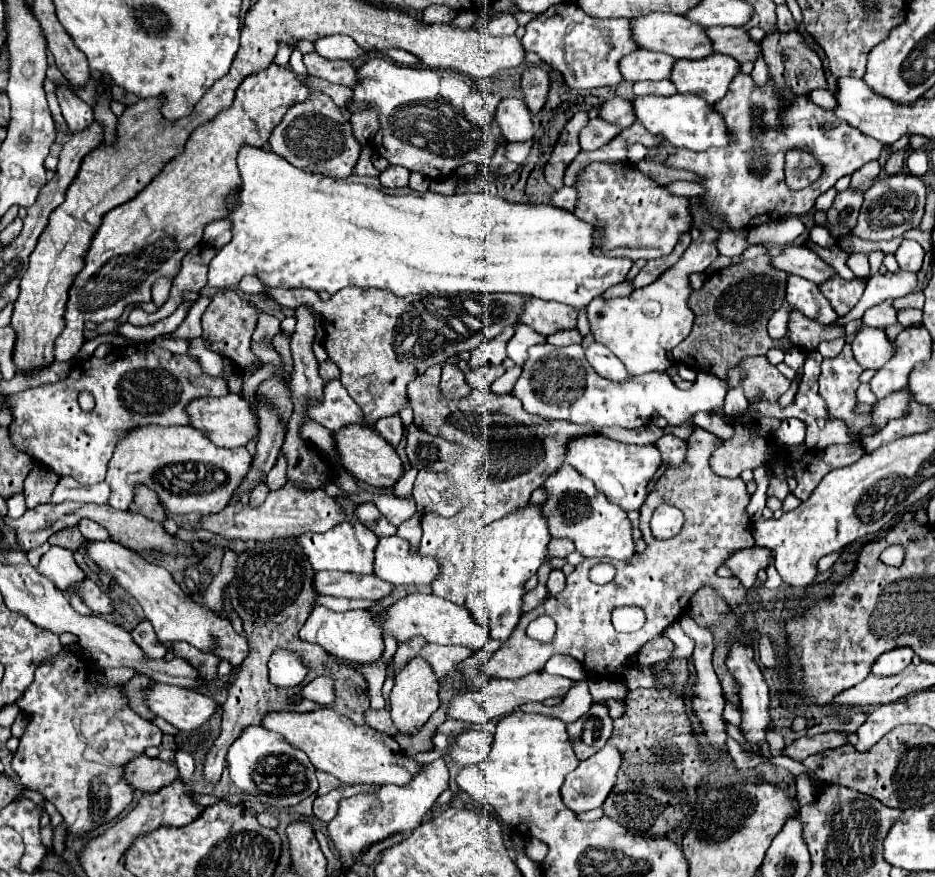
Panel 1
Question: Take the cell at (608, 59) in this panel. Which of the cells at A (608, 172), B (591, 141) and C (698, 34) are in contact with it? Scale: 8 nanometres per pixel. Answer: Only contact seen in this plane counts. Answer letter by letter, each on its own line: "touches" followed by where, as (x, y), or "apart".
A: apart
B: apart
C: touches (630, 34)

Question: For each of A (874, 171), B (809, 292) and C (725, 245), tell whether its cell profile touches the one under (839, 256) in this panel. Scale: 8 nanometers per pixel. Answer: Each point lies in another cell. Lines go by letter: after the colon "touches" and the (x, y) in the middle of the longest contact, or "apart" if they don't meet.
A: apart
B: apart
C: apart

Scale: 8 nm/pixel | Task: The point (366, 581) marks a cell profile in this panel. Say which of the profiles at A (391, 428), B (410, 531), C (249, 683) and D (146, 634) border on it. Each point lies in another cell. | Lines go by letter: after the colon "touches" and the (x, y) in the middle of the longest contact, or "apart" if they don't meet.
A: apart
B: apart
C: touches (312, 585)
D: apart

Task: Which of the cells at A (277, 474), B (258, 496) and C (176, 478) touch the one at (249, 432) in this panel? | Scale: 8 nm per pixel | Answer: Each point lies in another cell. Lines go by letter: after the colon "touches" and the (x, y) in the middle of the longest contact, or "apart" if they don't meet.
A: apart
B: apart
C: touches (212, 441)

